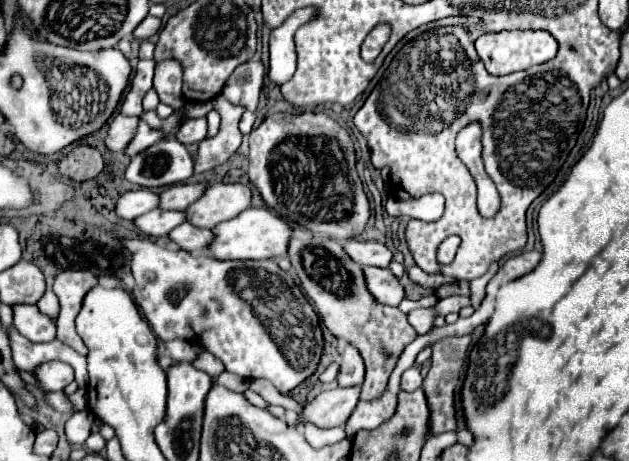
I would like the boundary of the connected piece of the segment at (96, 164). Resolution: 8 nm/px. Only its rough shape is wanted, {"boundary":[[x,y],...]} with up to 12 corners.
{"boundary":[[84,142],[58,160],[74,182],[92,180],[104,168],[102,154]]}

